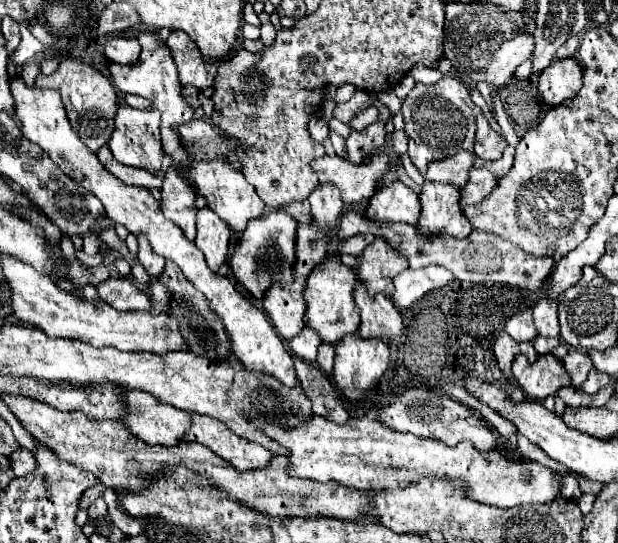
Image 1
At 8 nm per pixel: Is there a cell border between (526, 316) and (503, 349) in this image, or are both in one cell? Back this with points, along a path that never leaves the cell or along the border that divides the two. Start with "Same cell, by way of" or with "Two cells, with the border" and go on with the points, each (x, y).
Two cells, with the border (505, 332), (508, 333), (508, 335), (511, 335), (516, 341), (532, 342)

